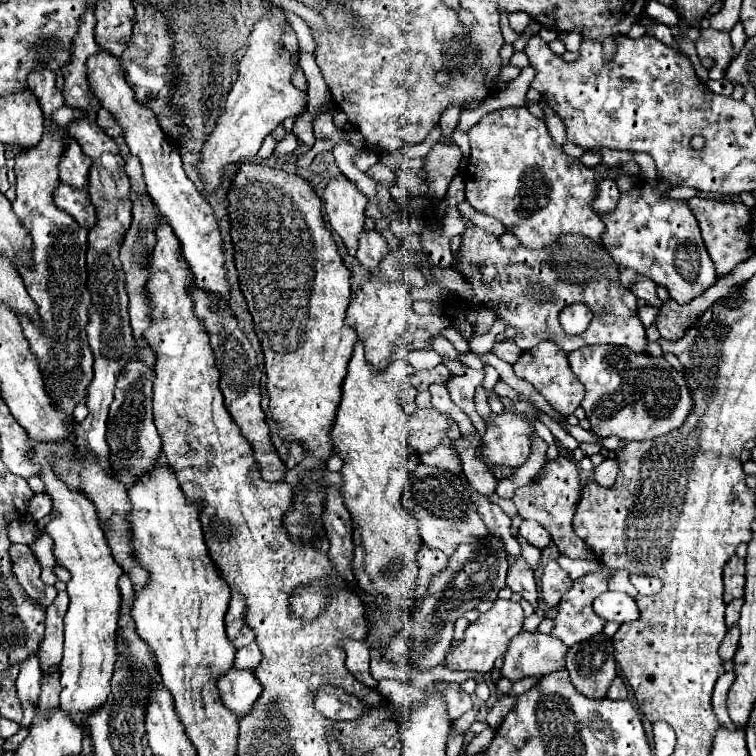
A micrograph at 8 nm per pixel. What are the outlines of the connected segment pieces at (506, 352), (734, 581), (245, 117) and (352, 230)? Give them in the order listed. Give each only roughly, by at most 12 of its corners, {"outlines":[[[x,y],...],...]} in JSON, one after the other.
{"outlines":[[[515,342],[495,343],[492,352],[514,364],[523,351]],[[731,557],[723,571],[725,603],[743,597],[745,567],[733,567]],[[261,17],[197,173],[217,191],[227,165],[253,161],[283,119],[307,107],[281,41]],[[347,177],[325,189],[333,231],[355,257],[367,197]]]}

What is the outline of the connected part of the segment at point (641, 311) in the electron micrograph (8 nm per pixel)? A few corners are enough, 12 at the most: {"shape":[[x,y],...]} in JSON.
{"shape":[[643,305],[637,315],[643,327],[649,327],[657,319],[657,309]]}

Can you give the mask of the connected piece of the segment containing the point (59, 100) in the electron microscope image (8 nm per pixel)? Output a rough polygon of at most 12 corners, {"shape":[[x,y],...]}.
{"shape":[[35,71],[27,85],[47,123],[63,105],[53,71]]}

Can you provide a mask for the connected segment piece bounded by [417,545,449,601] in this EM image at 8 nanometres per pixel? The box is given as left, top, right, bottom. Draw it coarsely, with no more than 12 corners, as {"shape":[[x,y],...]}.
{"shape":[[419,547],[417,601],[431,577],[447,565],[447,555]]}

